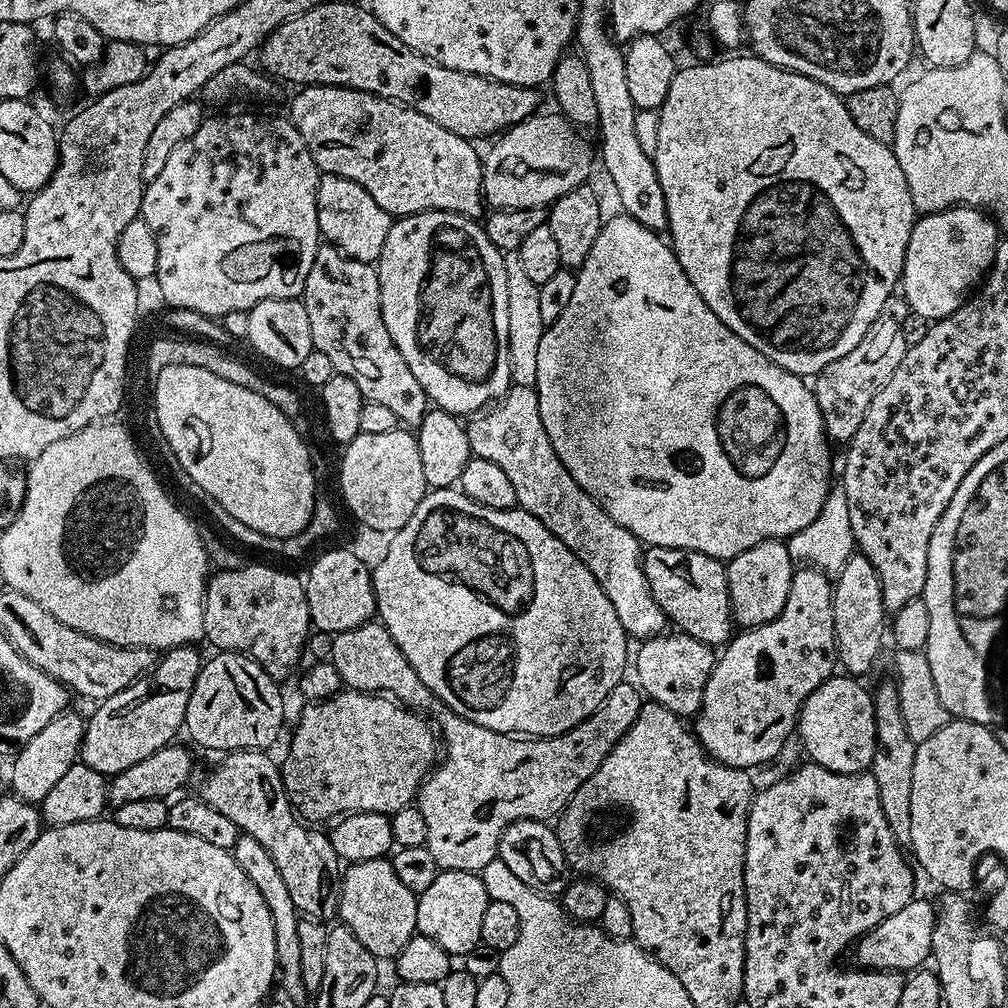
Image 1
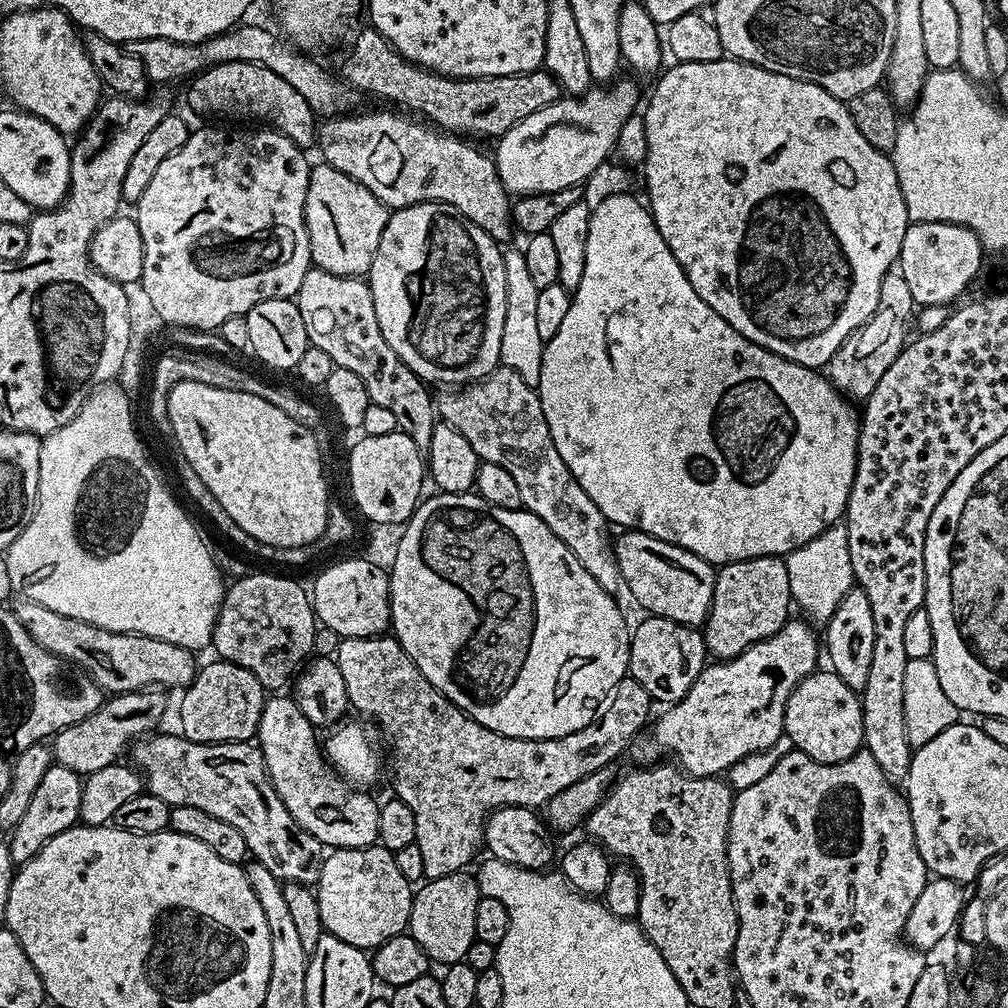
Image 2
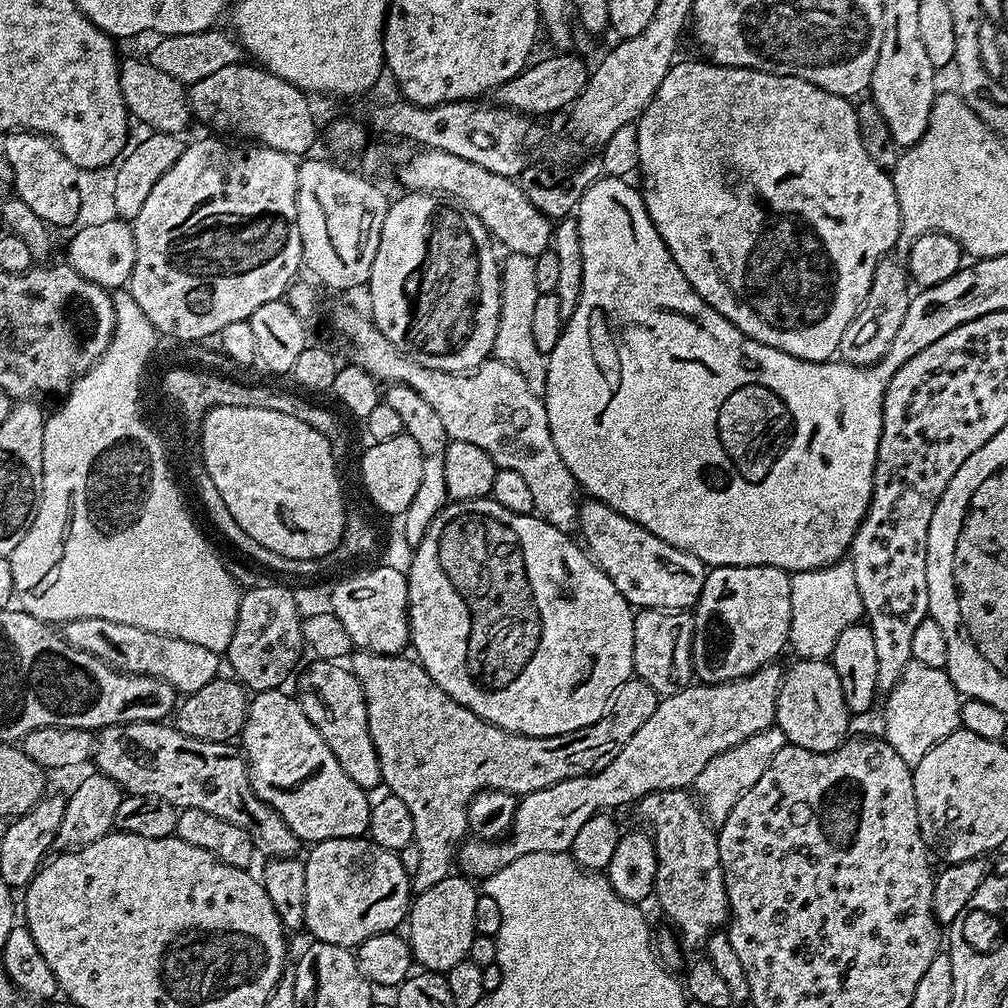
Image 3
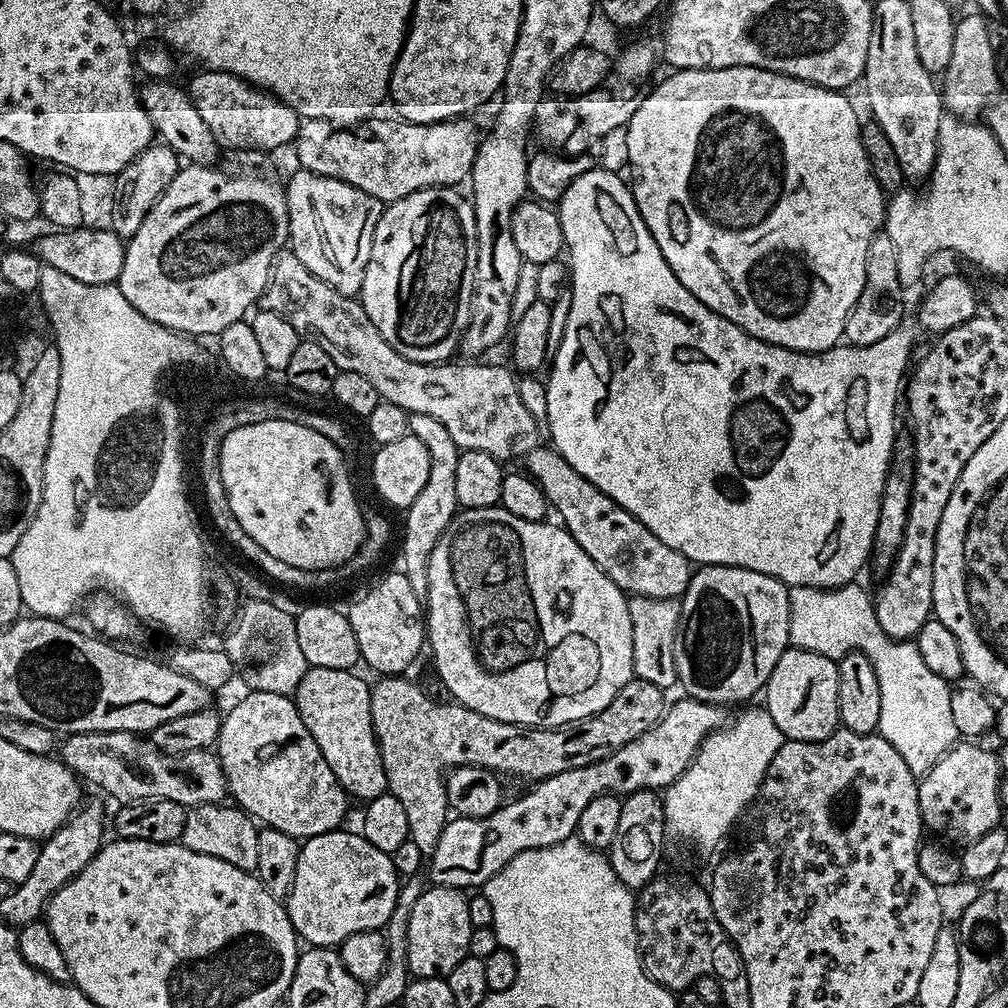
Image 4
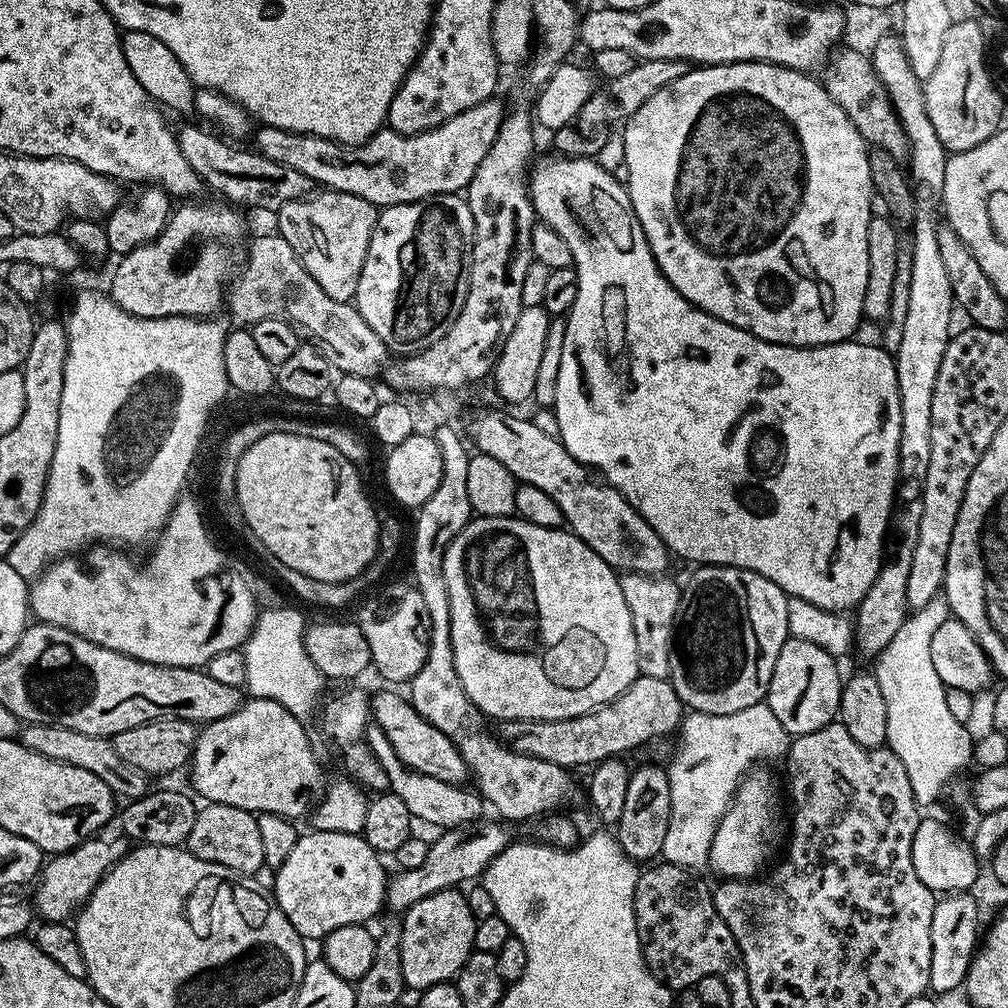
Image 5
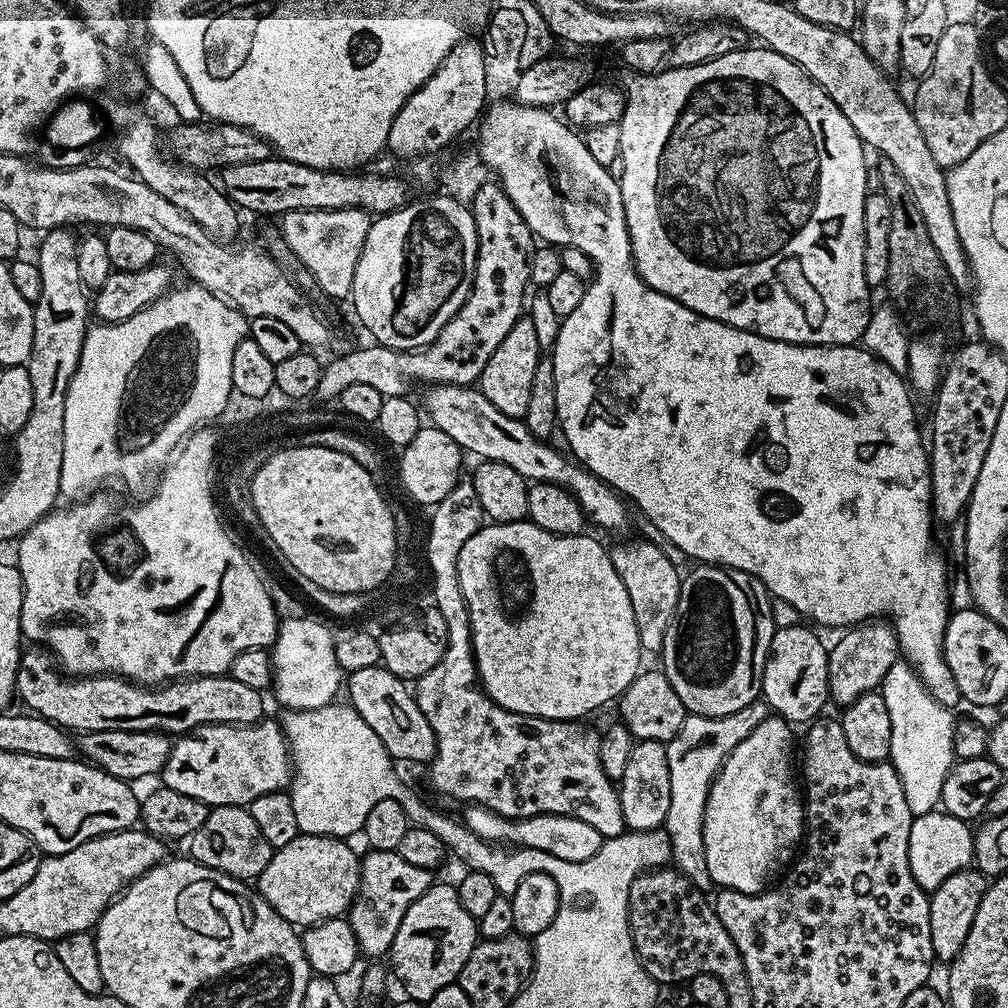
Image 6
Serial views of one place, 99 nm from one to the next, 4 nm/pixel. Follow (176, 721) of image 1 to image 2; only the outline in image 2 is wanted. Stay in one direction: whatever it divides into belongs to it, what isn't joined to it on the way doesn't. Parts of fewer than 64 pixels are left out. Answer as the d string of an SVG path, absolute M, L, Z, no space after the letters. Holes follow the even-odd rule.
M137 690L105 699L97 712L82 718L82 722L59 729L51 737L53 761L66 766L66 770L74 770L81 778L94 770L102 770L102 766L117 763L123 752L125 755L137 740L147 737L155 729L152 727L163 718L168 708L168 700L163 695L167 696L160 690Z

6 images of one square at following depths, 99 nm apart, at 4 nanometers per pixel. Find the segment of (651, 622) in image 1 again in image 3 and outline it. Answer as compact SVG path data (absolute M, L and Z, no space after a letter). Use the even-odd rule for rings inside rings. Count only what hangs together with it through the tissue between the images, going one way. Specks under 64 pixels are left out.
M344 308L336 316L336 328L352 343L351 363L365 368L376 381L385 385L405 384L410 386L422 396L430 407L438 413L442 426L446 426L446 434L454 440L470 442L481 450L486 450L490 458L496 463L497 468L514 470L526 481L531 497L534 498L534 512L547 524L561 528L566 533L571 533L578 524L578 485L576 479L570 474L566 462L558 454L554 446L552 431L548 425L548 412L544 409L541 397L534 395L530 386L526 386L526 378L514 370L514 366L506 366L506 362L489 358L476 365L467 372L447 372L446 370L434 370L414 362L405 352L399 352L384 335L381 334L376 325L372 323L367 315L355 312L352 308Z

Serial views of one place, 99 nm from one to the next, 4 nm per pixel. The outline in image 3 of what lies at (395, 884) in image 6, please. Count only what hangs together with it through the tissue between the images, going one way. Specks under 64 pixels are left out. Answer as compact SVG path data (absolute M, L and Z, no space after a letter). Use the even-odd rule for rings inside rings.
M779 663L767 664L746 678L731 680L725 684L693 683L676 692L672 696L661 699L659 706L642 722L642 726L634 733L634 738L614 754L614 758L606 767L585 776L566 778L562 782L554 782L542 790L528 792L519 797L514 822L506 838L468 838L459 845L454 857L459 871L476 882L483 882L502 866L510 866L514 858L522 858L522 854L538 854L539 852L568 852L572 847L579 828L590 822L597 812L616 810L623 804L635 805L651 792L661 792L671 788L687 789L695 785L698 774L702 774L706 762L734 746L738 742L746 742L754 734L773 727L776 722L776 703L780 693L782 668Z

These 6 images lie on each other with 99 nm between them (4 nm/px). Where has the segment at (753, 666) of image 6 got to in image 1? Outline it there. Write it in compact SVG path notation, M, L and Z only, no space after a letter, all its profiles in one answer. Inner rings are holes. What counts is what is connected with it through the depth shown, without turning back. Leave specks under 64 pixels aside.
M763 540L727 561L728 597L732 619L741 629L757 628L782 614L790 594L794 562L784 540Z

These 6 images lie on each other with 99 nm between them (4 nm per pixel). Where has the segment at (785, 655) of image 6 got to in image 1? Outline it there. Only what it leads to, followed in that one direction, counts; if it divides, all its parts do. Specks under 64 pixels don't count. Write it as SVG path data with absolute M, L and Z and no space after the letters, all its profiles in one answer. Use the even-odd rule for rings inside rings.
M833 674L814 690L800 707L798 735L807 759L838 774L866 772L876 753L876 723L872 692L848 674Z

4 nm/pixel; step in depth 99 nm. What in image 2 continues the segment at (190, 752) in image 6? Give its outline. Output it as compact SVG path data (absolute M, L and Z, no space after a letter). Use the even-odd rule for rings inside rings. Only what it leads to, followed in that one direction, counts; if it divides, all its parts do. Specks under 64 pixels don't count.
M272 694L265 699L262 718L255 735L260 753L264 755L264 765L268 771L268 777L278 798L282 798L286 810L290 810L290 814L294 814L294 822L298 822L298 826L302 826L302 830L314 834L314 838L318 838L318 842L329 849L373 847L380 839L378 834L380 804L372 801L364 793L367 791L349 784L328 763L322 751L321 741L319 739L316 741L317 729L307 720L295 699L291 695L284 695L288 694Z

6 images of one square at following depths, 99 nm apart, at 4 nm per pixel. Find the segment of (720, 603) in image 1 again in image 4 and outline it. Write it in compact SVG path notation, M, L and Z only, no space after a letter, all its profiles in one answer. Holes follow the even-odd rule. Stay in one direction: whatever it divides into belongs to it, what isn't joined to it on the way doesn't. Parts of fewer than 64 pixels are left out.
M555 447L527 449L528 468L533 480L548 500L551 511L557 512L559 523L568 529L568 533L590 554L590 558L614 583L633 596L650 598L683 597L692 581L693 565L678 550L670 550L662 538L650 534L646 526L634 514L630 514L614 498L602 494L594 482L582 478L566 458Z

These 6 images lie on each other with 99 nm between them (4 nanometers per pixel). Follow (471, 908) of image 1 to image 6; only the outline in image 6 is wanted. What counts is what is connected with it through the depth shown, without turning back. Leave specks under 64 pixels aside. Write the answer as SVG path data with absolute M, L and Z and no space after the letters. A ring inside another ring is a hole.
M436 882L414 902L414 906L410 906L410 910L406 910L406 918L402 918L398 934L394 934L391 971L394 976L396 971L407 999L423 1002L434 998L442 986L459 981L462 966L466 966L466 958L470 958L477 943L477 917L462 910L462 902L451 883Z

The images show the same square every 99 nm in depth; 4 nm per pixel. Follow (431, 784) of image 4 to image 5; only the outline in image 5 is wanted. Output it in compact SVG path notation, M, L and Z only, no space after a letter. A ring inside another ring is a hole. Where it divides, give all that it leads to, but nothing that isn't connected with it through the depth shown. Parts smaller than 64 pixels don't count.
M639 675L618 698L593 712L565 720L501 720L498 736L516 752L576 770L579 764L595 766L602 760L620 758L625 755L623 752L632 752L659 736L675 733L685 715L686 706L678 698L671 679Z

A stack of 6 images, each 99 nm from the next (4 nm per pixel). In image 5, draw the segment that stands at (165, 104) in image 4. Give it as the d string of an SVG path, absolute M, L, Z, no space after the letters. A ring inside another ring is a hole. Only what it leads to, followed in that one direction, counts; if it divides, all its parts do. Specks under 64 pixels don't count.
M188 124L184 129L179 129L176 132L176 140L180 144L182 154L186 154L186 162L190 162L193 172L200 175L201 181L207 187L209 184L220 195L217 197L223 198L236 206L245 204L248 208L265 208L269 214L272 214L282 206L286 206L286 202L303 200L313 191L314 185L312 181L306 178L306 174L298 174L298 170L290 170L290 166L282 166L282 162L270 162L270 158L260 155L255 150L247 152L244 148L231 148L230 145L232 144L227 139L221 139L211 136L206 129L199 128L196 124Z

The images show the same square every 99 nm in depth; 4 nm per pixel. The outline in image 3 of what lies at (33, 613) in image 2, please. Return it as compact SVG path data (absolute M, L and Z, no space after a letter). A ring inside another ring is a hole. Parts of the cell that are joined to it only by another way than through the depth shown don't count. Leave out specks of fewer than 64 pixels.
M78 618L66 620L62 625L62 635L70 646L78 650L86 650L86 654L94 654L103 664L115 668L118 672L129 672L132 676L149 676L166 682L177 694L187 694L202 690L209 682L214 682L221 675L221 653L206 650L206 646L198 646L198 642L186 642L186 638L174 638L166 634L158 634L150 630L142 630L142 626L130 626L126 622L110 622L106 618Z

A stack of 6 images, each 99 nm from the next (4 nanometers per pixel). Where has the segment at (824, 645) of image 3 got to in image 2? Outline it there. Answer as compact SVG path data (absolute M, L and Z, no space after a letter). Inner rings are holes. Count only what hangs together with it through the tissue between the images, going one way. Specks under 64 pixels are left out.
M837 522L825 528L822 534L818 534L818 538L806 542L806 546L798 546L798 550L788 553L783 561L786 574L790 574L793 605L797 609L800 607L799 615L807 618L813 625L827 625L828 619L839 608L842 598L854 586L847 527Z

